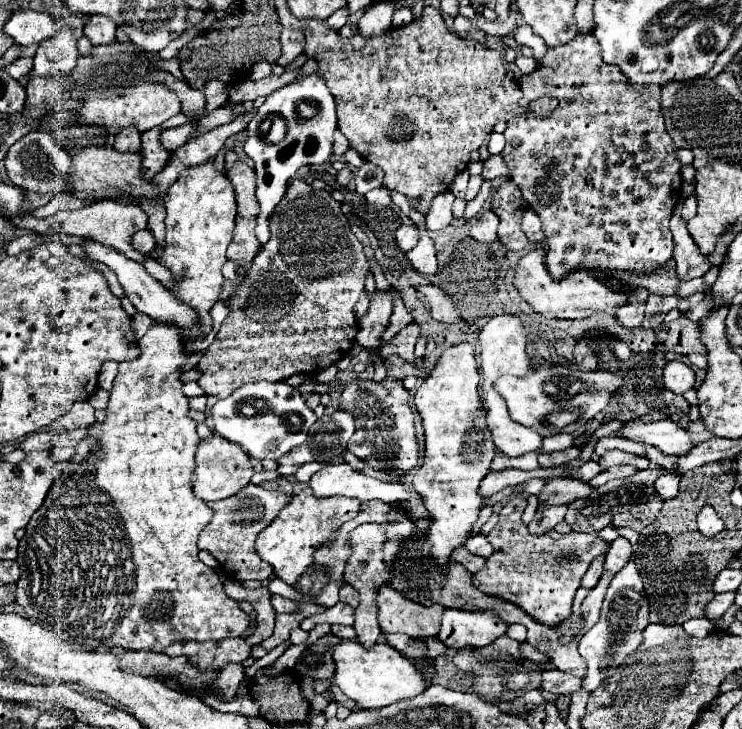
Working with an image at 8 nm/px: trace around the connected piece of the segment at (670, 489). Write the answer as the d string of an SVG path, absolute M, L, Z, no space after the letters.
M664 474L658 478L656 482L656 490L658 494L662 494L664 500L672 498L674 494L678 494L678 482L680 482L680 476L674 476L674 474Z

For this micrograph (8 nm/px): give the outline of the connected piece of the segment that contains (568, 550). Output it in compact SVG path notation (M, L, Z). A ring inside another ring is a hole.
M510 496L500 510L496 528L488 534L494 554L486 560L484 568L472 574L472 580L486 594L512 602L522 608L532 620L546 626L562 622L572 608L572 598L580 588L580 580L592 560L608 550L608 542L596 538L596 534L564 534L560 540L550 536L532 536L522 522L524 498Z

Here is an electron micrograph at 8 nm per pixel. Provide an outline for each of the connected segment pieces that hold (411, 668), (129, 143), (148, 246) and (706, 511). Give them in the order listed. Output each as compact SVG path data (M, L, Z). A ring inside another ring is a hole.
M356 638L344 640L334 648L336 672L332 682L356 702L358 708L384 708L396 702L396 696L418 696L426 690L426 680L416 670L414 662L402 652L390 648L388 644L376 644L374 648L364 648Z
M124 128L116 134L116 144L114 148L118 152L142 152L142 142L140 142L140 132L136 128Z
M138 230L134 236L132 236L132 248L142 252L142 254L148 254L152 248L154 248L156 240L152 236L150 230Z
M704 506L702 512L698 514L698 530L700 530L704 536L714 536L714 534L718 534L722 528L724 528L724 524L722 524L722 520L718 518L718 514L714 512L714 508Z

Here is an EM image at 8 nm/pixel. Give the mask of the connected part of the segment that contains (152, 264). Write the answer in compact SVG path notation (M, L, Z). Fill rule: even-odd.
M146 256L144 268L146 268L146 272L148 272L154 280L158 280L162 286L166 286L166 288L172 288L172 286L174 286L174 280L172 280L170 272L168 272L166 268L162 268L162 264L158 264L158 262L152 260L150 256Z

